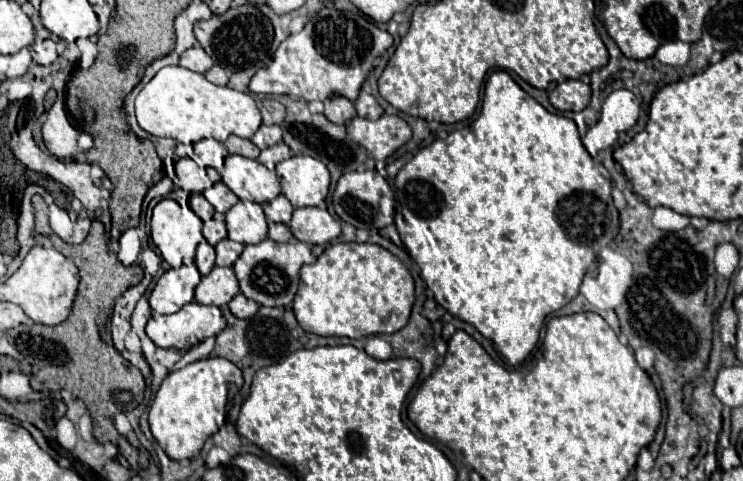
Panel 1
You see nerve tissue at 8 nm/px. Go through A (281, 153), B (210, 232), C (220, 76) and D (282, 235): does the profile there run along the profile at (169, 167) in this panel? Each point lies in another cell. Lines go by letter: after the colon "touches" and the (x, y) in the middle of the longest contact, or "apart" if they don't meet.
A: apart
B: apart
C: apart
D: apart

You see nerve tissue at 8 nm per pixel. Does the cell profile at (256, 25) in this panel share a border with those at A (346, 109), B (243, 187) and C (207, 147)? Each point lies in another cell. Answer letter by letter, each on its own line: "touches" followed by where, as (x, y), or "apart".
A: apart
B: apart
C: apart

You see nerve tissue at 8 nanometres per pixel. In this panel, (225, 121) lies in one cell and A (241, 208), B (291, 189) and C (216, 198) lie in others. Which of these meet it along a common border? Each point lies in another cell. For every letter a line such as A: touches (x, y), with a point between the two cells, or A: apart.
A: apart
B: apart
C: apart

